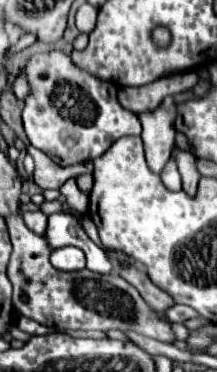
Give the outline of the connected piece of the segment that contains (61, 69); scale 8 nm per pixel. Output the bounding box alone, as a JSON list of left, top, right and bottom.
[22,52,140,166]

